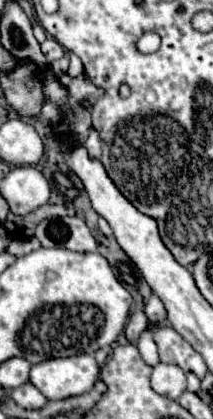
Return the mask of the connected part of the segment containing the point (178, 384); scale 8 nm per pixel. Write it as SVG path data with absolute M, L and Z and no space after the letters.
M158 363L152 371L152 389L176 401L186 391L186 375L178 365Z

